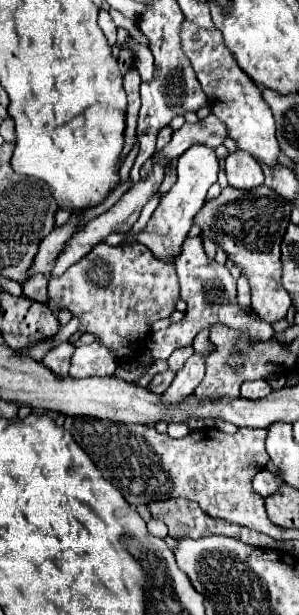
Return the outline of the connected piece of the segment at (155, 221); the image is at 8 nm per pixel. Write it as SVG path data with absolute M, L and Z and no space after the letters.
M194 145L192 149L188 149L178 159L176 165L178 165L178 181L160 199L160 205L152 213L148 225L136 235L136 241L146 245L154 253L154 257L164 261L164 263L172 263L180 255L182 243L188 237L188 231L190 231L190 227L194 223L194 217L196 217L196 213L204 205L206 191L218 179L218 159L216 159L216 153L214 153L214 149L206 149L206 145Z

